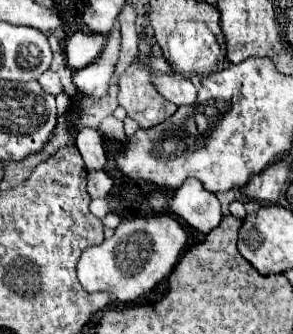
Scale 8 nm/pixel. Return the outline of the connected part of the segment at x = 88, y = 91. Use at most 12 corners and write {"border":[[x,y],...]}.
{"border":[[110,29],[94,63],[72,75],[76,91],[94,101],[108,95],[122,35]]}

